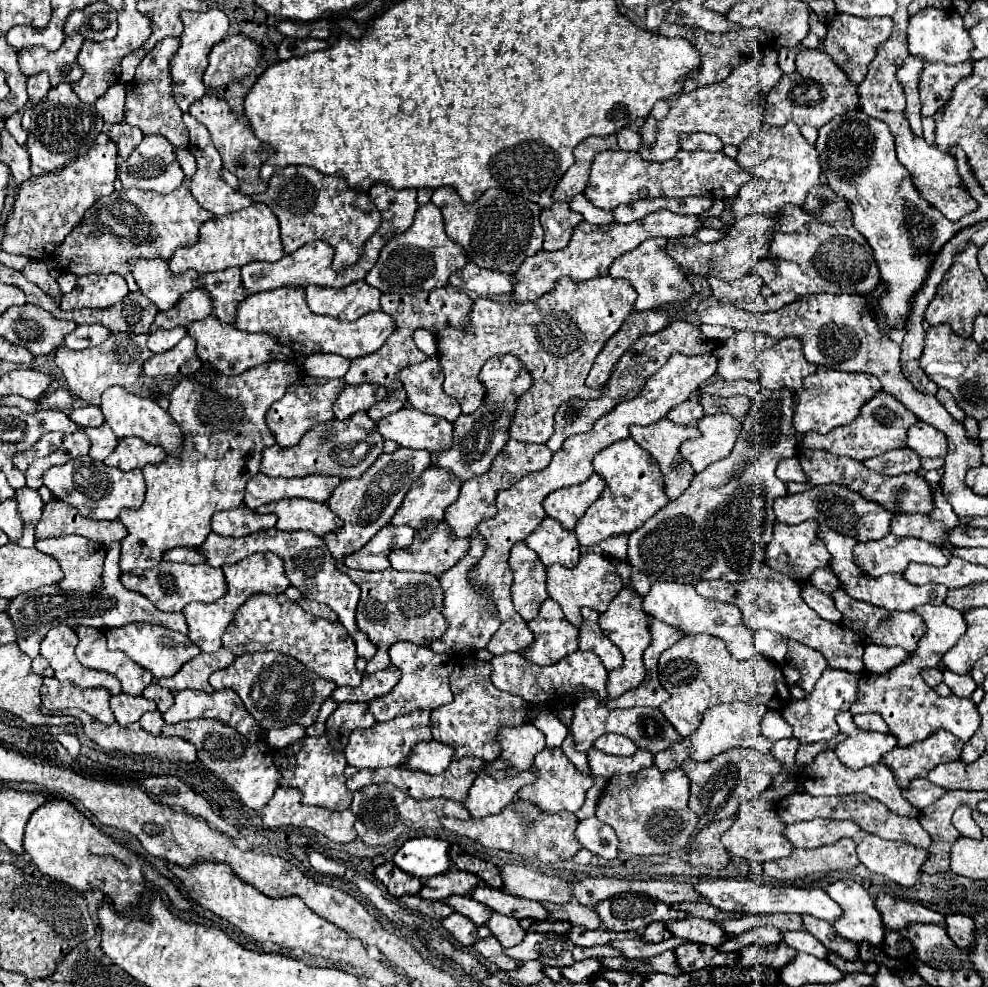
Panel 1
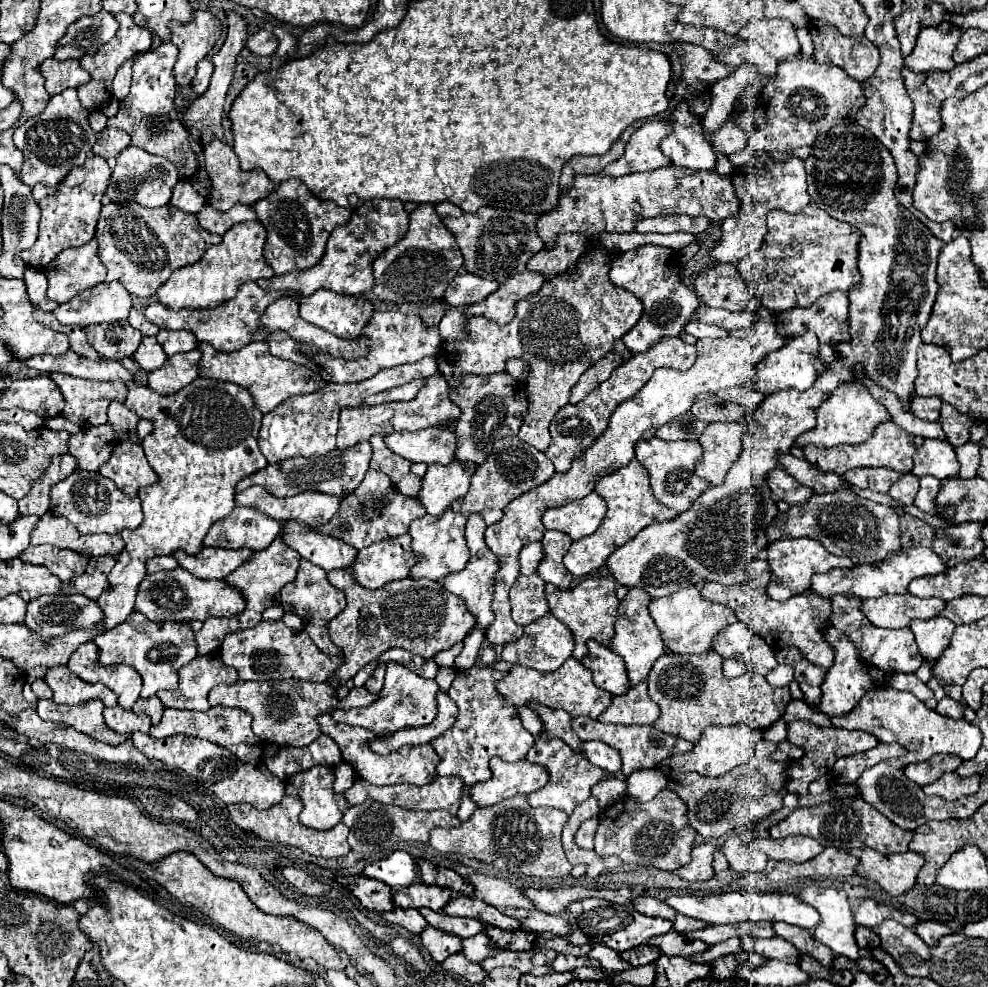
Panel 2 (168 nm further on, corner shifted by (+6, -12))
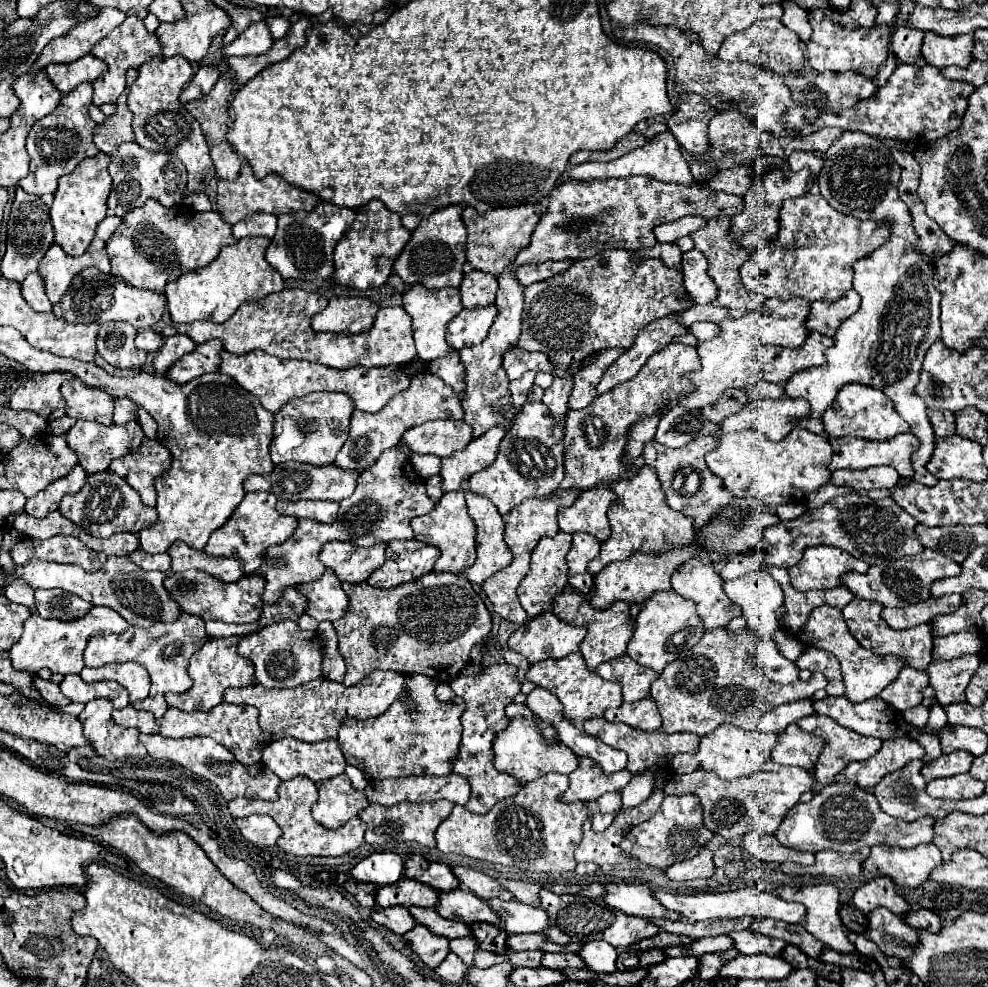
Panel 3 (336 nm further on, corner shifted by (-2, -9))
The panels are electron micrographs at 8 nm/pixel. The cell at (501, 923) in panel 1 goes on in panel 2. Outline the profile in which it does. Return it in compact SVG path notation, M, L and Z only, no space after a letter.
M477 934L477 936L473 936L473 938L465 938L463 940L463 944L461 944L463 948L461 948L461 952L467 956L467 960L471 960L471 962L481 962L481 960L485 960L487 956L493 956L493 954L497 954L497 946L489 940L489 936L487 934Z

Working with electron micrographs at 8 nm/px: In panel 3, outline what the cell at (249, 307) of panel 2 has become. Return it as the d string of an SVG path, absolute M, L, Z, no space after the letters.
M283 289L279 293L271 293L257 301L245 301L241 305L241 309L237 309L237 313L233 313L233 317L229 317L229 321L223 321L223 323L195 321L193 325L173 323L173 327L179 329L177 333L191 337L195 343L219 339L223 343L223 347L235 355L245 355L253 349L263 349L265 353L281 357L281 359L305 359L305 361L321 363L321 365L341 369L341 371L351 369L351 367L389 367L389 365L401 367L417 357L415 343L413 343L413 331L411 331L411 315L403 307L381 307L377 313L375 325L369 331L359 333L359 335L345 335L345 333L319 333L319 331L311 329L311 317L317 311L325 309L325 305L327 305L327 297L317 291L307 293L303 289Z

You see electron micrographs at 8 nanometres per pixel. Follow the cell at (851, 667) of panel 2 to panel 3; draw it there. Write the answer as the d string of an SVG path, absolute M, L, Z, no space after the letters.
M817 607L805 629L799 633L797 637L801 643L815 643L819 649L825 649L829 653L833 653L839 663L841 663L841 671L843 671L843 683L845 683L845 697L853 703L861 703L865 699L871 699L875 695L881 693L883 687L887 687L899 673L899 669L903 667L901 661L897 661L897 657L889 655L889 657L877 657L875 653L869 653L865 647L861 647L857 643L857 639L849 633L849 627L845 625L845 619L841 617L839 609L833 607Z

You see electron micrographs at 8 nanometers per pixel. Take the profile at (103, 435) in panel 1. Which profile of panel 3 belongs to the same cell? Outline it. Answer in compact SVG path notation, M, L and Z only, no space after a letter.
M77 421L67 433L67 445L77 453L79 465L87 473L97 473L97 471L107 471L107 467L113 459L123 457L123 455L131 453L133 449L139 449L143 437L145 435L141 431L141 425L135 421L129 421L125 425L109 425L109 427L105 427L97 421Z

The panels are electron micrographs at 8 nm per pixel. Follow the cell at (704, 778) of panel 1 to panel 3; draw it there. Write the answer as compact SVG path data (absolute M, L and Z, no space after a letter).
M767 759L761 771L733 781L723 781L709 771L673 775L663 791L667 795L687 795L687 793L697 795L703 805L703 825L715 835L721 835L723 839L733 839L755 829L773 835L775 829L785 819L787 811L793 809L799 803L799 797L805 791L811 791L811 787L813 787L813 777L809 775L807 769L789 767L773 759Z

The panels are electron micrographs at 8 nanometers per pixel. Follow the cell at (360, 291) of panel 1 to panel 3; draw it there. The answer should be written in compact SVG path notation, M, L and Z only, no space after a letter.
M331 297L329 305L313 315L311 327L315 331L355 335L373 325L377 311L379 305L365 297Z

